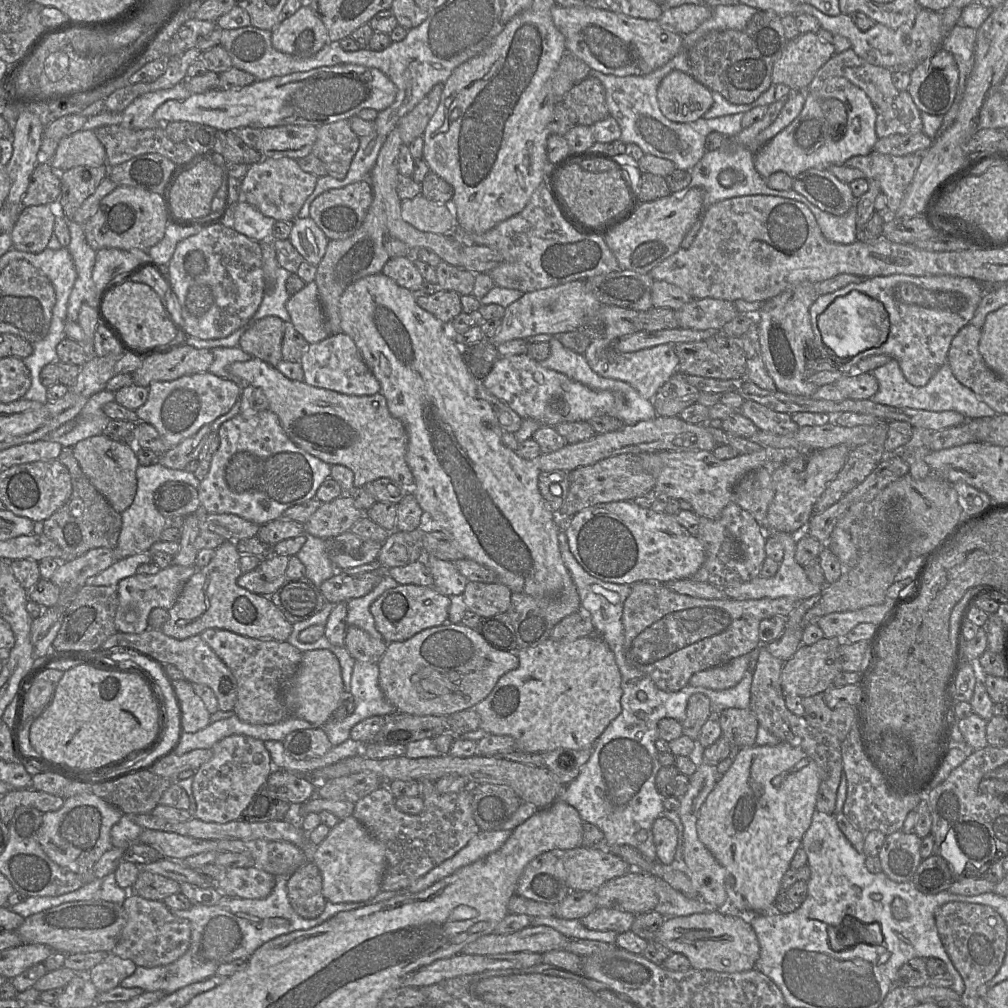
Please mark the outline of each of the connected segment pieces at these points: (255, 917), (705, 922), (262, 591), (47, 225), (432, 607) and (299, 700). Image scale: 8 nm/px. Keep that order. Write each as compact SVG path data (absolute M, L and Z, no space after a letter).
M287 875L275 876L272 892L263 899L223 897L213 906L192 905L188 910L169 909L188 921L191 941L186 953L176 961L153 968L137 966L135 972L121 981L124 988L141 988L143 991L163 991L171 994L189 984L207 980L216 975L220 965L236 960L247 960L264 943L284 934L308 930L322 924L341 911L366 906L366 902L332 903L326 901L323 912L314 919L299 916L292 908L287 894Z
M722 910L665 918L655 941L671 953L685 955L691 968L697 970L724 973L749 971L755 969L760 956L760 944L749 919L745 915L733 915Z
M274 554L263 558L255 569L241 574L237 584L252 593L270 597L287 580L288 562L289 556L286 555Z
M54 205L24 207L12 229L13 248L29 253L42 252L53 234L57 214Z
M406 584L387 590L370 606L375 627L388 644L405 641L417 633L448 621L450 598L439 593L434 587Z
M326 649L302 654L298 669L283 692L283 702L290 714L322 727L343 701L344 685L337 657Z

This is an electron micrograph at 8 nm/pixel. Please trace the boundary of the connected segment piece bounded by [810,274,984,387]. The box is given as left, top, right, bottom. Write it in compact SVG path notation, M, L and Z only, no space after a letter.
M892 274L866 278L860 283L850 283L833 293L817 297L810 307L813 332L818 326L818 317L838 297L856 290L881 302L890 321L889 335L885 343L847 358L842 365L835 365L839 372L856 369L863 358L874 355L889 355L896 360L907 379L916 387L925 386L939 368L947 362L948 350L956 334L970 323L984 294L984 286L970 277L951 275L913 276Z

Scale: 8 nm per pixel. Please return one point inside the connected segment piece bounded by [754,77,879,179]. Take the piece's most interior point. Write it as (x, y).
(809, 141)

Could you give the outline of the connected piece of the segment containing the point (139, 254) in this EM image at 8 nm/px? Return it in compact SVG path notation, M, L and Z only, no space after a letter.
M104 248L97 251L93 269L93 281L97 288L97 303L100 303L104 293L111 286L132 275L140 267L140 261L148 257L147 252L139 249L125 251Z

